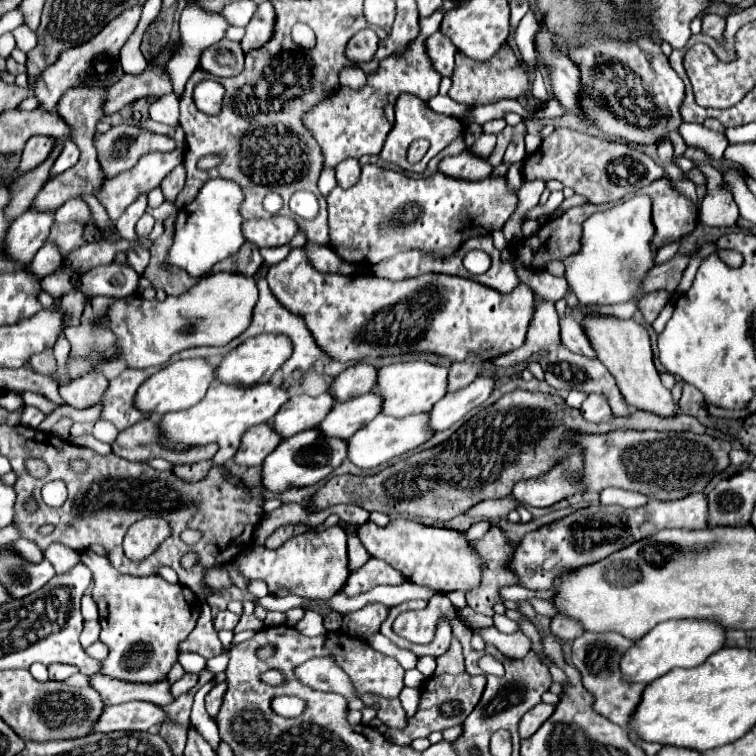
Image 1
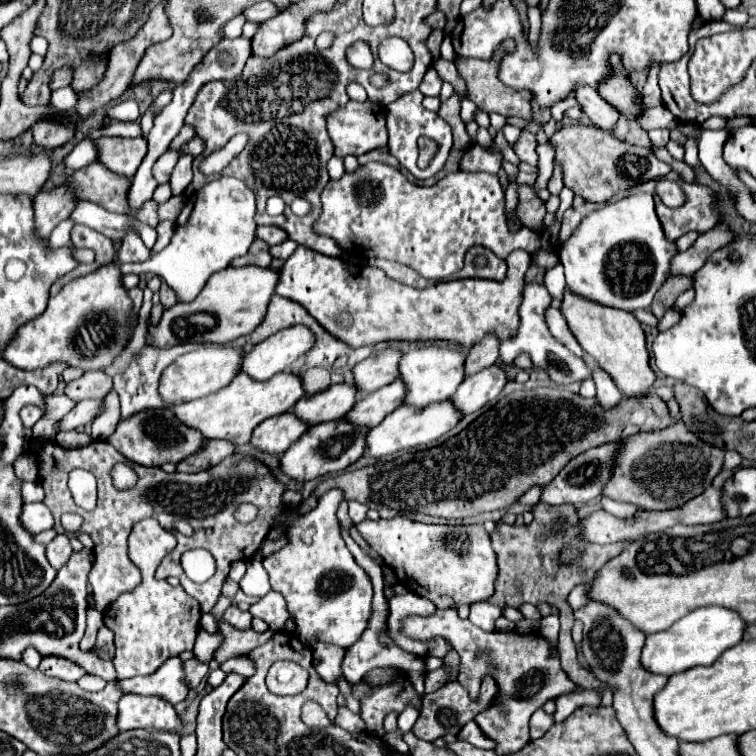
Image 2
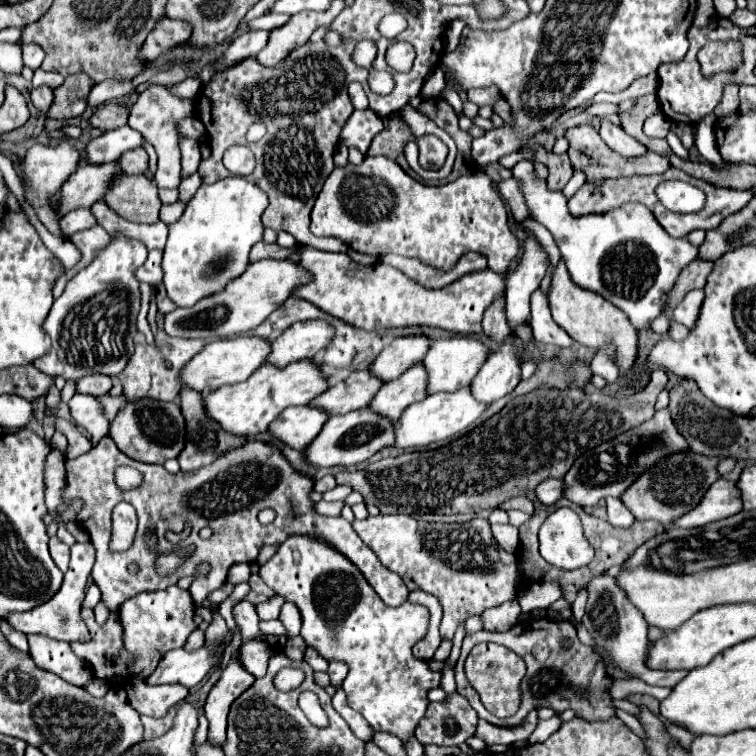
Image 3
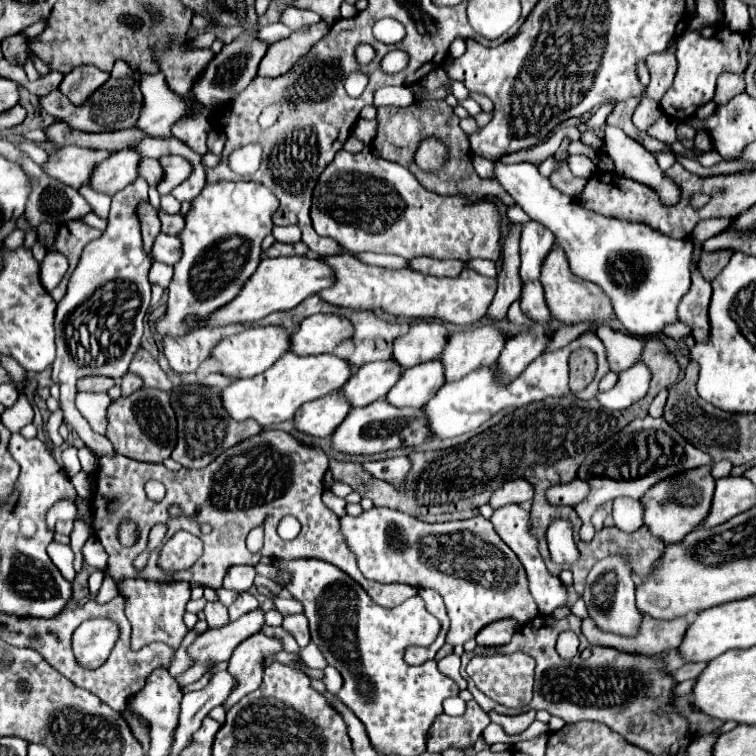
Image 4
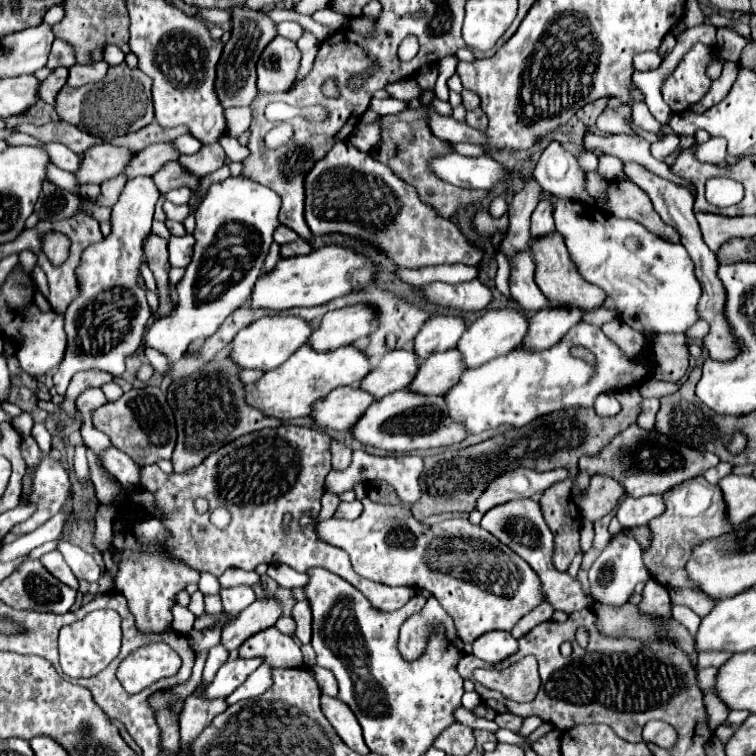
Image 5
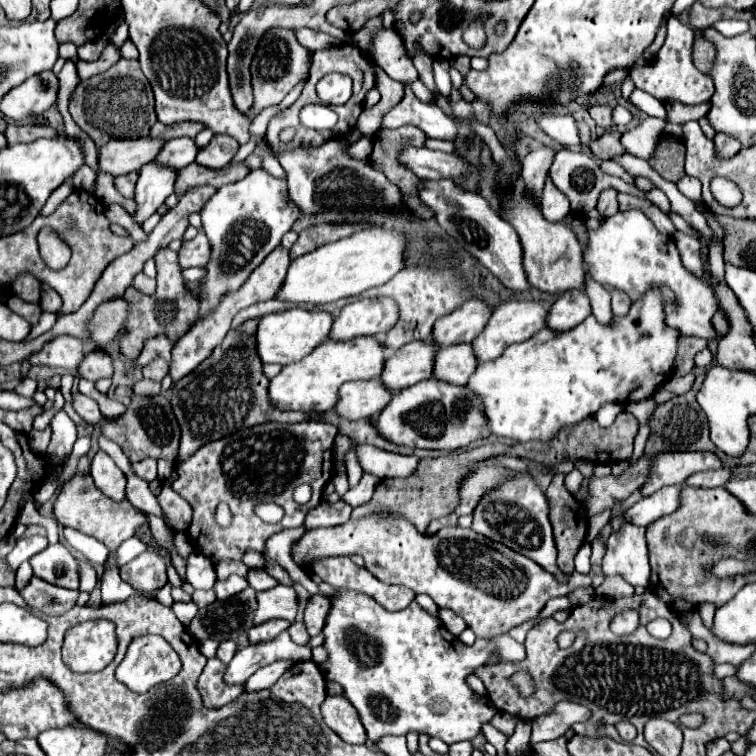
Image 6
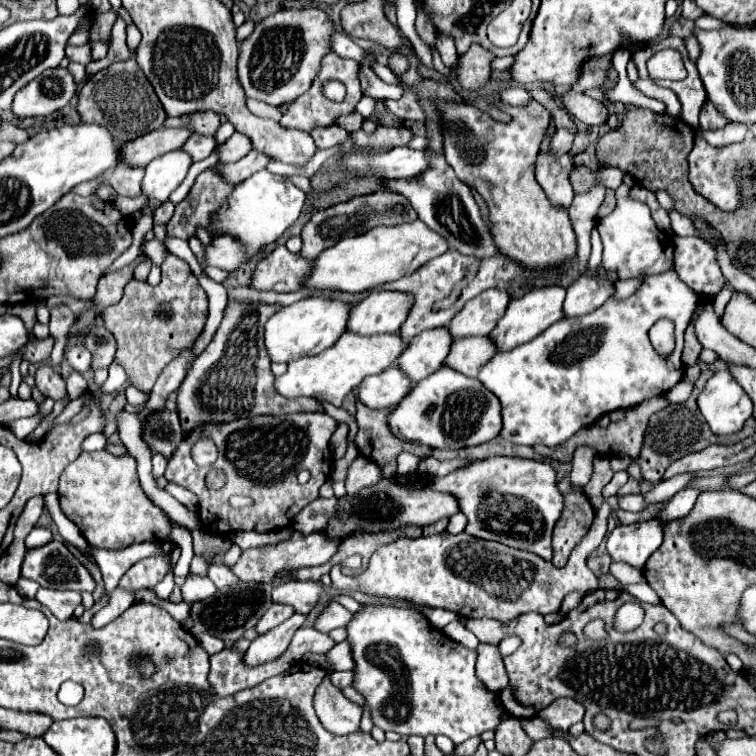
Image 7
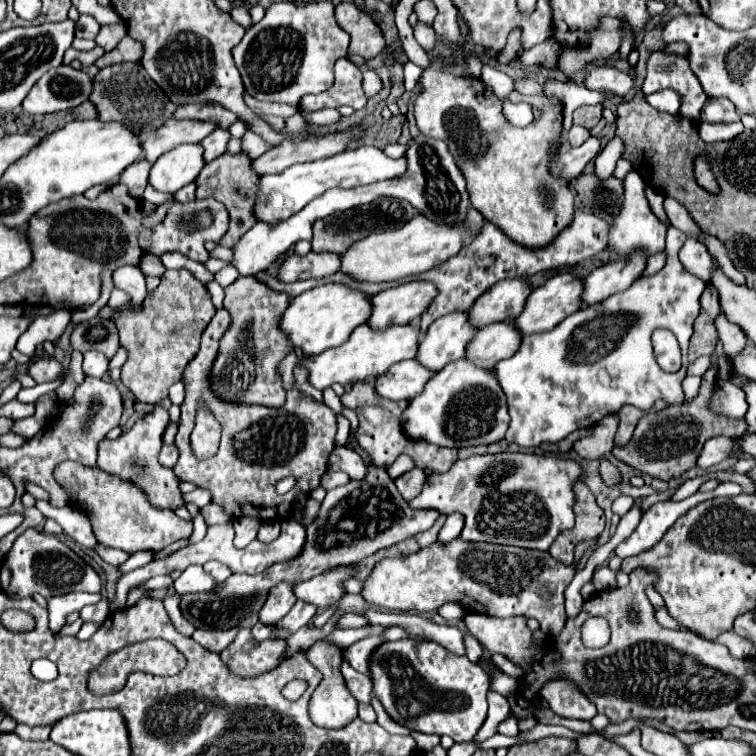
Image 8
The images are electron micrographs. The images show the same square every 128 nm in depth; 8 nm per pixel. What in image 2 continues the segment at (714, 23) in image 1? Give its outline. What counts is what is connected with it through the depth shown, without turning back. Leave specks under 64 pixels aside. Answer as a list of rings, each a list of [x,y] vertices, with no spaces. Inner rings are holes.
[[[728,9],[722,19],[730,24],[736,24],[738,27],[743,27],[747,23],[749,15],[739,9]]]

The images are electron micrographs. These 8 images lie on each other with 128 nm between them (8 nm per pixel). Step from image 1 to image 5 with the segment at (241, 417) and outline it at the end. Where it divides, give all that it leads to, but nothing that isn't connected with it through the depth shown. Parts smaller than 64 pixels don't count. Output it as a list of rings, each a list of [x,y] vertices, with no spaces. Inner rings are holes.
[[[354,344],[342,346],[330,352],[316,352],[312,346],[300,348],[288,362],[280,368],[266,372],[260,382],[246,386],[246,400],[260,408],[266,416],[276,416],[282,420],[292,420],[298,416],[310,416],[316,400],[324,398],[338,386],[360,384],[360,380],[370,372],[368,356]]]

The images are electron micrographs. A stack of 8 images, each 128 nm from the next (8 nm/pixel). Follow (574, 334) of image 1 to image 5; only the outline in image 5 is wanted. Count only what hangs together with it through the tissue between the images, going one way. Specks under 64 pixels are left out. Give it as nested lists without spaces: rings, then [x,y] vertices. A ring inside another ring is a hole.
[[[528,250],[508,258],[510,262],[510,294],[524,310],[540,310],[548,304],[534,282],[534,262]]]

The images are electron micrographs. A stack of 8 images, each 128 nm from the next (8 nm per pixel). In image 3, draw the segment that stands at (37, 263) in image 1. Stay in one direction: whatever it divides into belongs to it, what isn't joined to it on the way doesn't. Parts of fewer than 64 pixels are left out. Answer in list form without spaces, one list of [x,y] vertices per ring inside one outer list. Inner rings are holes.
[[[76,208],[60,218],[60,228],[62,228],[64,236],[70,236],[72,232],[78,232],[84,228],[90,228],[94,224],[96,224],[96,218],[92,218],[88,208]]]

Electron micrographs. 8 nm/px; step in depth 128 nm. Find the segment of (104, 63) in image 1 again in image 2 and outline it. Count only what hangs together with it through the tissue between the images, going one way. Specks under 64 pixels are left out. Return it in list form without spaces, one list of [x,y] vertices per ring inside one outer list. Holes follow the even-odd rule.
[[[60,68],[54,72],[52,76],[52,82],[50,82],[50,88],[52,90],[58,90],[62,86],[68,86],[72,82],[72,70],[70,68]]]

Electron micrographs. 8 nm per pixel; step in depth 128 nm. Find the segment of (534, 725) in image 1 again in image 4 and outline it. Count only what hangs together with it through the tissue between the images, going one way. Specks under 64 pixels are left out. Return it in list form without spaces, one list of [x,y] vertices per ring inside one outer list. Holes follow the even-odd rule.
[[[528,710],[524,714],[518,714],[518,716],[502,716],[502,714],[496,714],[492,712],[490,718],[492,722],[500,724],[508,734],[516,736],[516,734],[522,734],[532,722],[534,722],[534,716],[536,716],[536,710]]]

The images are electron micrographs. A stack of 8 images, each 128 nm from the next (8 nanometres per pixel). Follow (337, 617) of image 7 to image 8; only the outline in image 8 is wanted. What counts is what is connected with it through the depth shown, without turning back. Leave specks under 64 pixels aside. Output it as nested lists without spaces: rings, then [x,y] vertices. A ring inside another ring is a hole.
[[[344,614],[338,622],[340,628],[360,628],[360,626],[366,626],[366,624],[368,624],[368,618],[356,616],[356,614]]]

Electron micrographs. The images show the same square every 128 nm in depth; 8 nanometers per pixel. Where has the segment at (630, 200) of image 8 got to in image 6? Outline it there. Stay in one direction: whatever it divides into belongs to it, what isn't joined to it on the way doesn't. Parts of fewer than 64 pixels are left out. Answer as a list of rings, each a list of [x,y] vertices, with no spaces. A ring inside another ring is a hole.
[[[642,210],[618,212],[606,218],[598,230],[590,230],[588,234],[590,240],[584,262],[596,282],[626,290],[632,300],[638,300],[648,288],[668,284],[676,292],[676,304],[666,306],[666,318],[670,326],[680,328],[682,334],[694,334],[708,342],[718,342],[722,338],[712,326],[712,316],[718,310],[718,298],[714,290],[706,284],[700,284],[700,280],[692,280],[692,276],[684,272],[674,240],[666,234],[660,234]]]

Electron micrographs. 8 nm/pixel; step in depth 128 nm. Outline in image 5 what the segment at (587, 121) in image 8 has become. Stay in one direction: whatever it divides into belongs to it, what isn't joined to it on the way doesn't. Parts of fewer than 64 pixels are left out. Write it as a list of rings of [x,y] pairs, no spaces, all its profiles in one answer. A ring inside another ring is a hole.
[[[620,106],[618,110],[604,108],[604,112],[596,120],[596,126],[600,132],[606,132],[606,134],[632,134],[632,130],[626,124],[628,116],[630,116],[628,106]]]

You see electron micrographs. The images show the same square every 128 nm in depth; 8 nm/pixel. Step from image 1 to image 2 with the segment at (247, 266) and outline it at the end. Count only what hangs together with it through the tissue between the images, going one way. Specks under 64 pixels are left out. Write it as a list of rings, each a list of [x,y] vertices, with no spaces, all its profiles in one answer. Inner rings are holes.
[[[254,240],[252,248],[248,250],[248,256],[242,256],[240,260],[234,260],[234,266],[248,266],[248,264],[256,264],[256,266],[270,266],[272,256],[270,256],[270,246],[262,240]]]

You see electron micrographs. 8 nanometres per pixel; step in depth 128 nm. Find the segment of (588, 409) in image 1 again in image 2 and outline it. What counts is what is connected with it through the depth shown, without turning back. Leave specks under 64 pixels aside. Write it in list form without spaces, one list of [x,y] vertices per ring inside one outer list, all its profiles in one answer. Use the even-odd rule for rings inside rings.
[[[594,368],[592,370],[592,380],[596,382],[598,394],[596,398],[600,400],[600,404],[604,404],[604,408],[612,408],[612,404],[618,404],[622,398],[622,392],[616,388],[614,380],[610,374],[606,374],[602,368]]]

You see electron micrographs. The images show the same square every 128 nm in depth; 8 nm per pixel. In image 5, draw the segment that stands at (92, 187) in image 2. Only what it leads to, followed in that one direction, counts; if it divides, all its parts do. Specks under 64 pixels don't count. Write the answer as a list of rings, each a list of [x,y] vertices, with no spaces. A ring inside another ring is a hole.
[[[150,234],[144,246],[144,254],[148,260],[150,270],[154,272],[156,284],[158,284],[158,310],[154,312],[156,318],[164,318],[170,316],[174,312],[174,304],[170,302],[170,288],[168,288],[168,270],[170,270],[170,262],[168,262],[168,242],[164,238],[158,238],[156,234]]]

